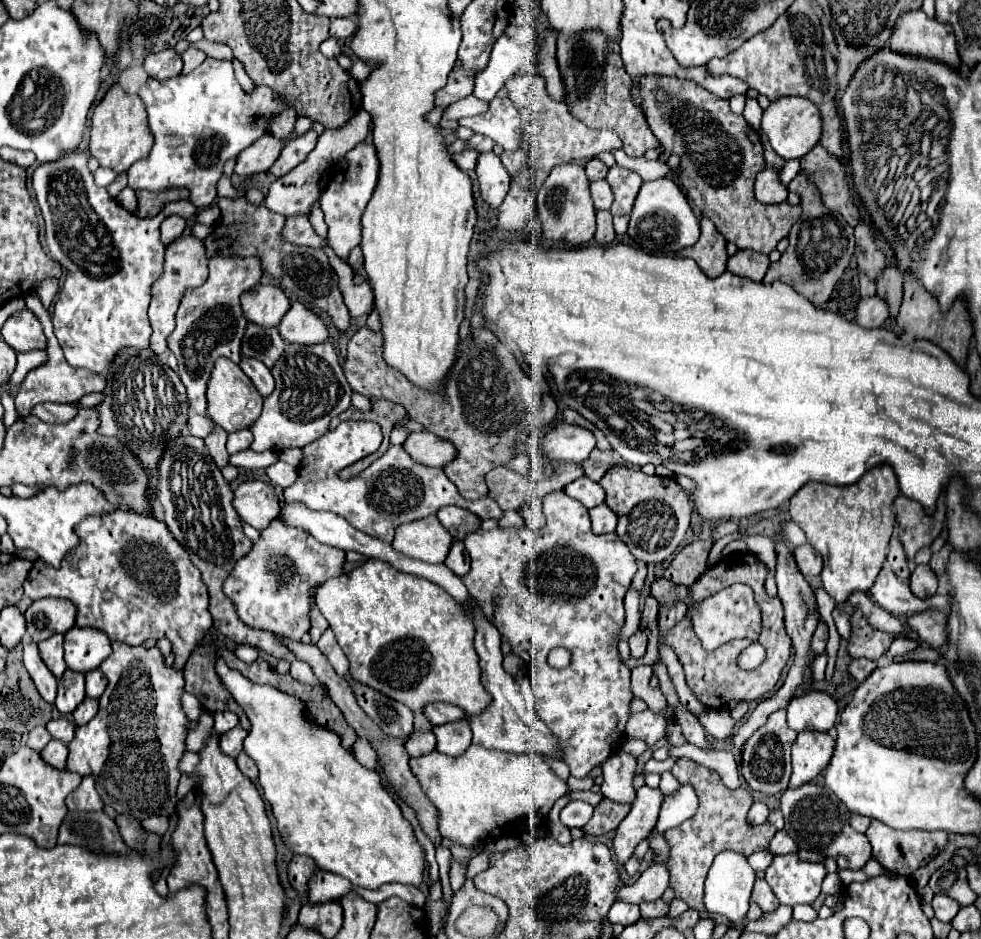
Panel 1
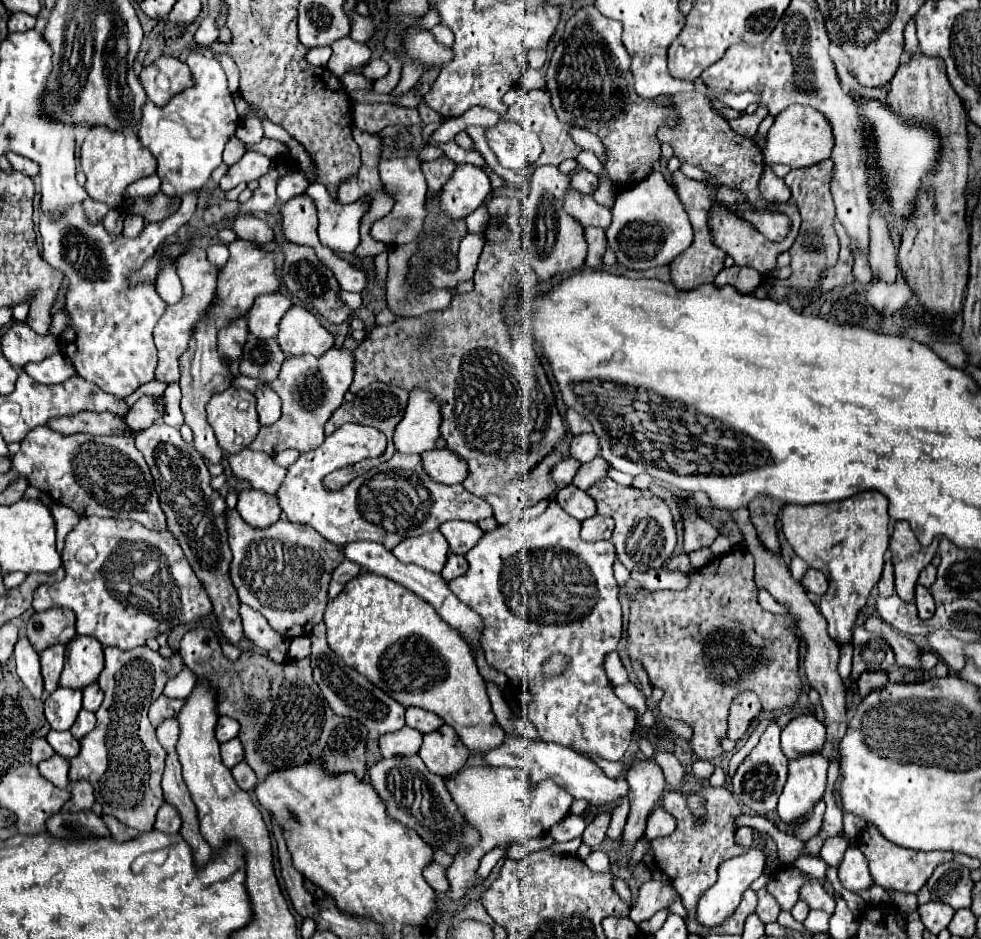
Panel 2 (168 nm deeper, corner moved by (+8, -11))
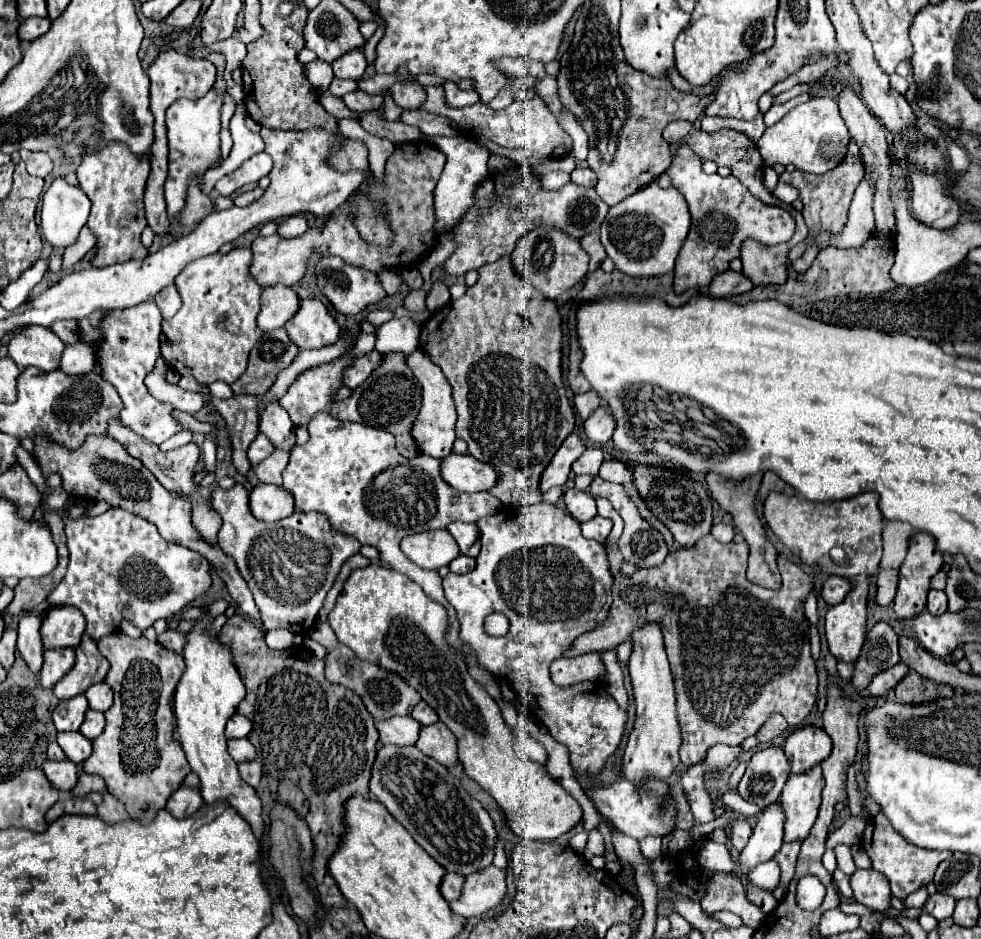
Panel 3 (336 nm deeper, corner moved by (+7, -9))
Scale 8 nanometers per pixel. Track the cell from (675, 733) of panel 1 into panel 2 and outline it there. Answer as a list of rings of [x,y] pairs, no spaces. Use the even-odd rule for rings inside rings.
[[[612,651],[612,653],[606,657],[604,667],[606,667],[606,675],[608,675],[608,679],[610,679],[610,683],[612,683],[614,687],[626,685],[626,683],[630,681],[630,679],[628,679],[628,673],[626,673],[622,661],[620,661],[618,651]]]

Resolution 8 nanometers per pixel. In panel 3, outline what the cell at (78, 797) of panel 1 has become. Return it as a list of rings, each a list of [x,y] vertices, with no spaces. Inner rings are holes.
[[[79,773],[79,781],[77,781],[77,785],[75,785],[75,789],[71,793],[73,795],[79,795],[79,797],[85,797],[91,791],[99,791],[99,793],[105,791],[103,777],[89,775],[89,773]]]

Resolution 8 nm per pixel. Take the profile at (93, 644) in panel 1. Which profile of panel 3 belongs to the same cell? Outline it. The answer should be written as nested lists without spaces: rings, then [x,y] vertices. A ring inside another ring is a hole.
[[[87,635],[77,645],[75,655],[77,661],[71,673],[67,673],[67,677],[63,677],[63,681],[53,687],[57,699],[71,699],[75,695],[85,693],[91,685],[103,681],[109,671],[109,661],[99,653],[97,643]]]

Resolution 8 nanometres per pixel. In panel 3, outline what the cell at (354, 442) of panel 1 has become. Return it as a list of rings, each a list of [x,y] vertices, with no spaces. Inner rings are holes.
[[[329,411],[317,413],[309,423],[309,441],[291,451],[291,459],[287,469],[283,471],[283,487],[295,495],[295,507],[299,511],[319,511],[325,513],[333,525],[333,529],[353,535],[361,545],[373,545],[379,551],[383,563],[391,565],[395,571],[405,573],[411,581],[415,581],[429,599],[441,603],[445,609],[449,607],[443,595],[441,577],[437,571],[423,571],[415,563],[411,563],[403,551],[399,549],[399,541],[407,535],[421,531],[435,531],[447,527],[451,521],[477,523],[479,517],[487,517],[497,513],[501,501],[491,493],[461,493],[447,485],[441,477],[441,461],[429,455],[421,455],[415,459],[407,459],[399,455],[395,447],[395,437],[385,429],[373,429],[361,423],[341,421],[331,417]]]

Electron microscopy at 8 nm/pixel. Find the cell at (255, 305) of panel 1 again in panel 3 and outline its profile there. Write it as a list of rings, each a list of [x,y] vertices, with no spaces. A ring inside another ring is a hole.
[[[273,285],[265,287],[261,293],[261,311],[257,325],[263,331],[273,331],[283,327],[299,309],[299,295],[293,287]]]

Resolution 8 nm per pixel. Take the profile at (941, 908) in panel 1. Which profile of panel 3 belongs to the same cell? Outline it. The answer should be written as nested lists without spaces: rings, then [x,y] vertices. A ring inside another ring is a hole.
[[[935,893],[935,895],[929,895],[925,907],[923,907],[927,913],[931,913],[937,921],[945,919],[945,917],[951,917],[953,915],[953,909],[955,909],[955,899],[951,895],[943,895],[943,893]]]

